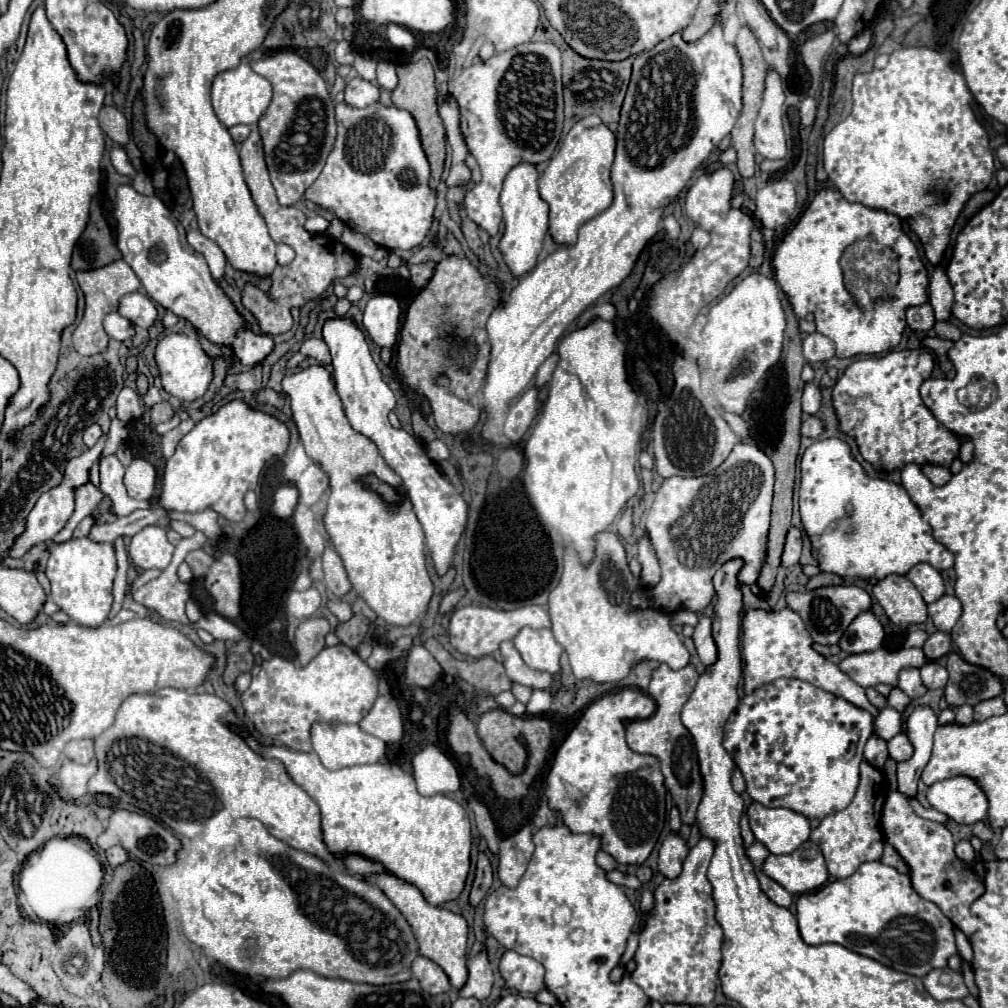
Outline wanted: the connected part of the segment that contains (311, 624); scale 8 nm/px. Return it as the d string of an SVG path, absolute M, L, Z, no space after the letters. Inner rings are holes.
M322 617L306 619L296 629L296 653L302 665L308 665L326 645L324 637L330 633L330 623Z

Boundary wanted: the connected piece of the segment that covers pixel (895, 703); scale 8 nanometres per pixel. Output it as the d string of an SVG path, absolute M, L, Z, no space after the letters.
M896 687L896 689L892 689L892 695L888 697L888 703L892 703L892 707L896 707L898 711L902 711L902 709L910 703L910 699L908 699L908 695L904 695L904 693Z

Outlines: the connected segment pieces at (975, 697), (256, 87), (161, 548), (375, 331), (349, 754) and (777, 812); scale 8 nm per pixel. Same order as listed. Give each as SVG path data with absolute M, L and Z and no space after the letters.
M950 653L946 661L946 669L950 679L944 687L946 701L950 707L960 705L976 705L980 701L1002 695L1004 681L992 671L966 663L958 653Z
M240 63L236 69L224 71L220 75L216 75L214 83L212 83L212 105L214 105L214 113L218 115L218 119L222 121L224 127L234 127L234 125L254 125L258 123L260 115L268 109L272 99L272 87L270 83L254 73L248 63Z
M150 525L138 531L128 547L128 555L136 567L142 569L166 569L172 561L174 545L166 539L166 531L162 527Z
M374 295L366 309L362 327L376 347L394 347L400 325L400 305L392 295Z
M316 723L312 727L312 745L326 769L378 763L386 757L386 743L358 725Z
M752 803L748 811L756 841L764 843L774 855L792 853L810 837L810 823L802 813L764 807L760 803Z

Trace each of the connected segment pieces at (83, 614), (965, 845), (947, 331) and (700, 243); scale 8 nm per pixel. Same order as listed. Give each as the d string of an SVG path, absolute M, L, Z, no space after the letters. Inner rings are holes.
M88 537L70 539L50 553L46 577L52 583L52 601L78 625L100 627L108 621L112 607L112 581L116 577L116 555L110 543L92 543Z
M962 839L962 841L956 843L956 855L960 859L964 859L964 861L972 861L974 859L974 849L972 849L968 839Z
M936 321L936 323L934 323L934 333L936 333L938 337L942 337L942 339L950 339L950 341L960 339L960 335L962 335L960 329L958 329L956 325L948 323L948 321L944 321L944 323Z
M696 227L694 233L692 233L692 237L690 237L690 241L692 241L692 245L694 245L696 249L704 249L704 247L710 243L710 235L708 235L704 229Z

